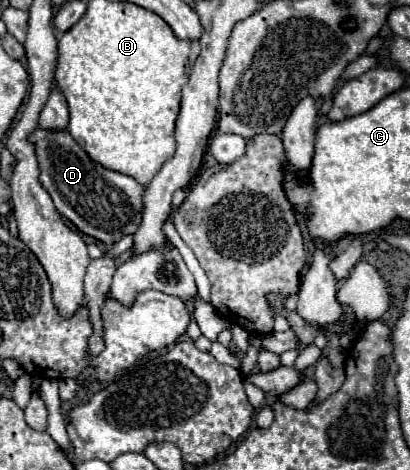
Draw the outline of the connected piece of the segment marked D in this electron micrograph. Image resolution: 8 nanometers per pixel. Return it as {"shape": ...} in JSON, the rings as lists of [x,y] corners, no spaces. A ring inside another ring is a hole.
{"shape":[[[35,128],[29,138],[35,146],[39,162],[39,182],[49,192],[57,212],[71,220],[79,232],[111,246],[127,234],[135,234],[143,218],[143,192],[145,188],[131,176],[111,172],[101,164],[93,166],[87,152],[71,138],[67,130]],[[115,196],[115,206],[111,202]]]}

